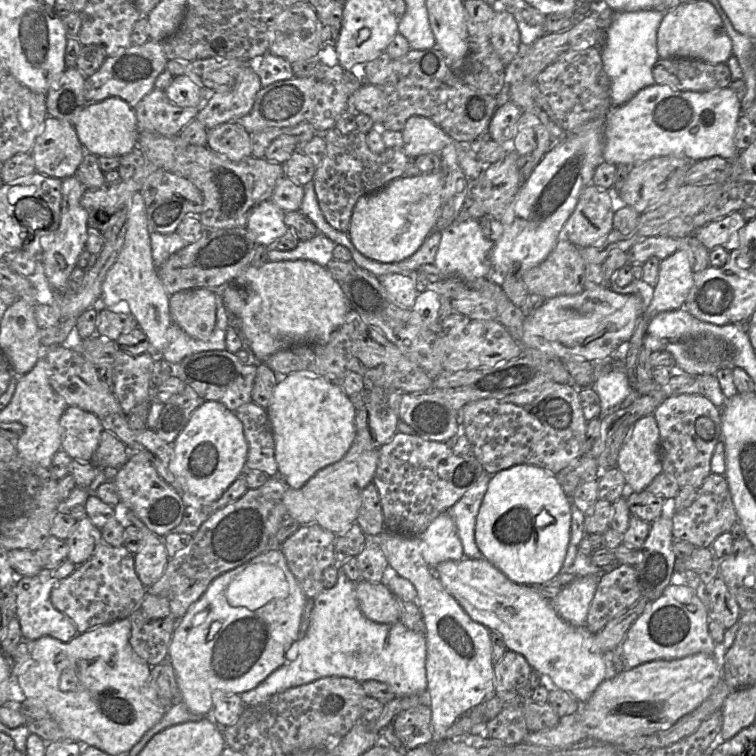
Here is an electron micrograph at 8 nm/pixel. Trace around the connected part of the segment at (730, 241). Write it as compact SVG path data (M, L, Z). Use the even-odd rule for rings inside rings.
M735 211L707 223L697 229L692 235L709 250L716 246L722 246L730 252L741 245L742 228L744 228L746 223L747 221L741 211Z

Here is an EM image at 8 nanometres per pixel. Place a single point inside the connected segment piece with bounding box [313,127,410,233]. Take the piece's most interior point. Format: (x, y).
(349, 170)

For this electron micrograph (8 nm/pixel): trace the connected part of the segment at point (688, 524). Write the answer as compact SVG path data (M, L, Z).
M710 473L698 488L697 496L692 504L671 517L674 540L691 543L695 548L711 548L714 540L722 533L729 532L737 520L737 514L724 475Z

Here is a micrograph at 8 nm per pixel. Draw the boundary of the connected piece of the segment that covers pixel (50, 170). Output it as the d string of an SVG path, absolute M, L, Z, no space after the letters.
M48 116L30 153L36 171L64 180L76 174L85 148L73 124Z

